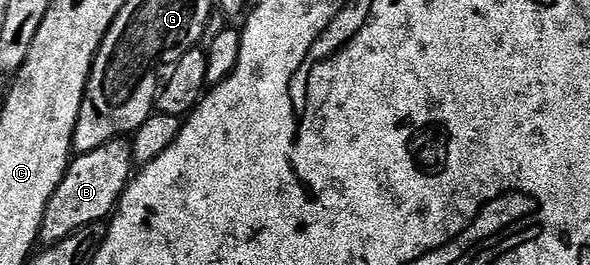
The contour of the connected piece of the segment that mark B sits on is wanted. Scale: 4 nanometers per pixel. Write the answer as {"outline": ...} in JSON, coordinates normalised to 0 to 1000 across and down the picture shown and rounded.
{"outline":[[[207,521],[186,528],[176,551],[169,551],[154,574],[127,585],[120,600],[119,630],[114,634],[102,702],[95,702],[95,717],[78,781],[78,819],[71,826],[68,879],[69,917],[78,928],[98,921],[108,898],[115,898],[124,875],[136,875],[159,853],[153,845],[163,842],[164,830],[175,826],[173,834],[178,834],[198,785],[200,751],[207,743],[207,721],[224,675],[220,626],[224,630],[222,547]]]}

